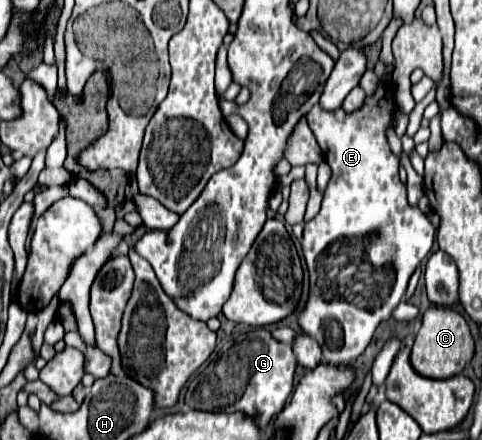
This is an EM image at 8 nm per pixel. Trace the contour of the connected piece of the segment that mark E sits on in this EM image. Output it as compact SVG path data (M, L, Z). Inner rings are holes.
M379 84L377 92L371 94L371 96L367 96L367 98L365 98L365 104L363 104L357 112L353 112L353 114L345 114L341 108L335 110L335 112L327 112L327 110L323 110L323 108L319 108L319 106L315 106L315 108L307 114L307 122L309 122L309 126L311 126L311 130L313 130L313 134L315 134L315 138L317 138L321 150L323 150L325 162L327 162L329 168L331 168L331 178L329 178L329 184L327 184L327 188L325 188L325 198L323 198L323 204L321 204L319 214L317 214L313 220L305 222L305 228L303 228L303 242L301 242L301 246L303 246L303 256L305 256L307 270L309 270L309 298L307 298L305 308L297 314L297 324L301 326L301 330L303 330L305 334L313 336L313 338L319 342L319 346L321 346L321 350L323 350L323 360L327 360L329 364L337 364L337 366L339 366L339 364L349 364L349 362L353 362L357 356L361 356L363 350L367 348L367 344L371 342L373 332L375 332L375 328L379 326L379 322L391 318L393 308L399 304L399 300L403 298L403 294L405 294L405 290L407 290L407 282L409 282L411 274L413 274L415 268L421 264L421 260L429 254L429 250L431 250L431 246L433 246L433 238L435 238L435 228L433 228L433 224L429 222L429 218L427 218L419 208L415 208L415 206L411 206L411 204L407 202L405 184L399 180L399 158L391 152L391 148L389 148L387 140L385 140L385 128L391 126L391 122L393 122L393 112L395 112L393 88L391 88L389 84ZM341 238L345 238L345 240L357 240L357 244L335 244L335 242L341 240Z

